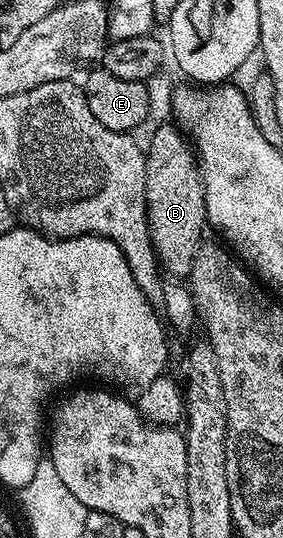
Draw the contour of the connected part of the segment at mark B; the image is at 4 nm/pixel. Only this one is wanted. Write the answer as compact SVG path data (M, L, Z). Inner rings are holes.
M169 122L153 130L144 161L148 229L159 267L172 278L191 277L194 254L198 254L208 224L204 183L193 145L175 123Z

